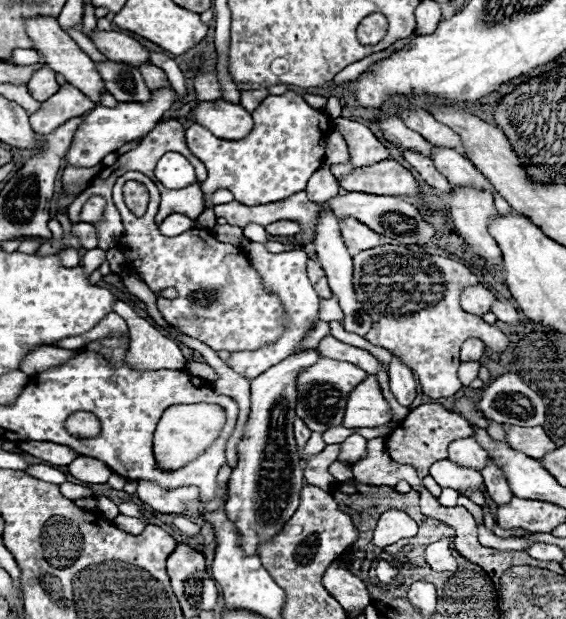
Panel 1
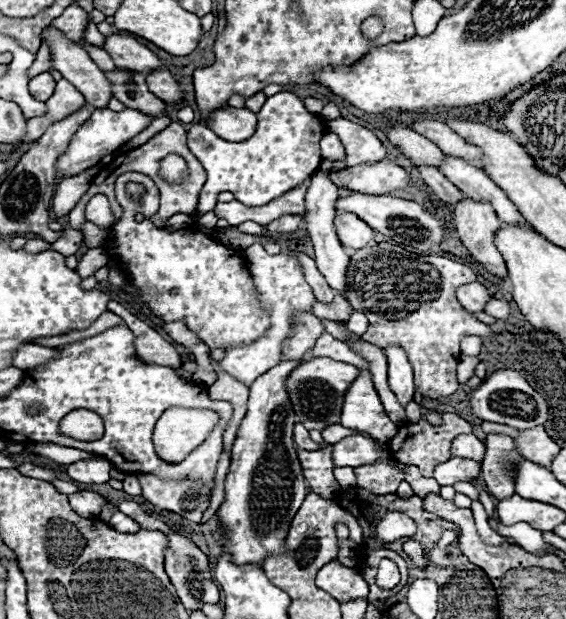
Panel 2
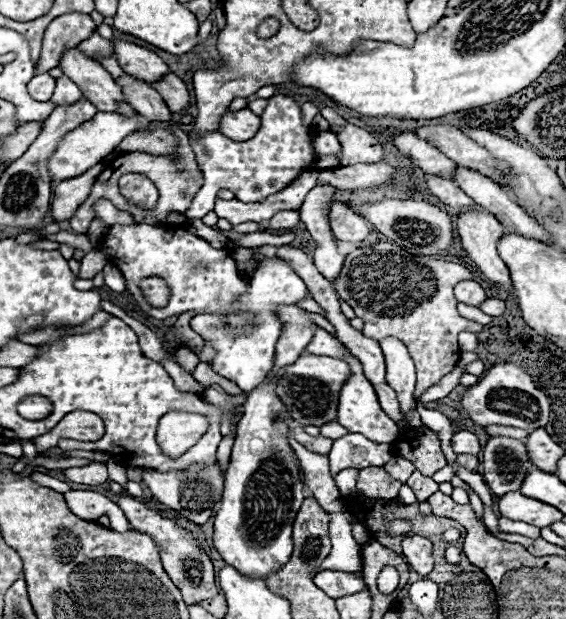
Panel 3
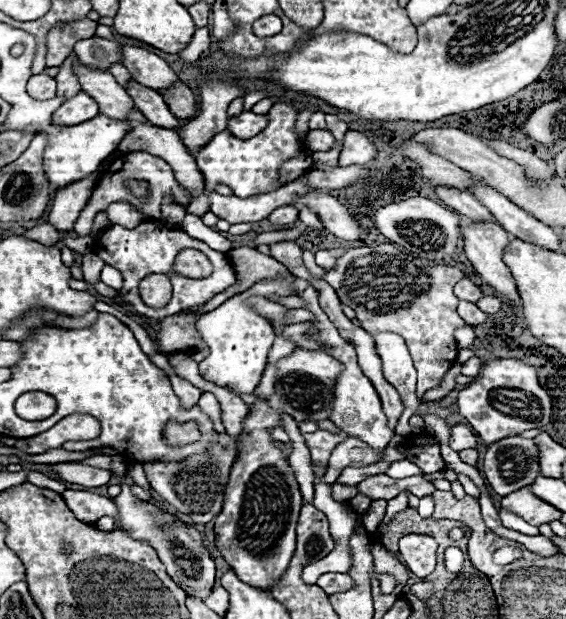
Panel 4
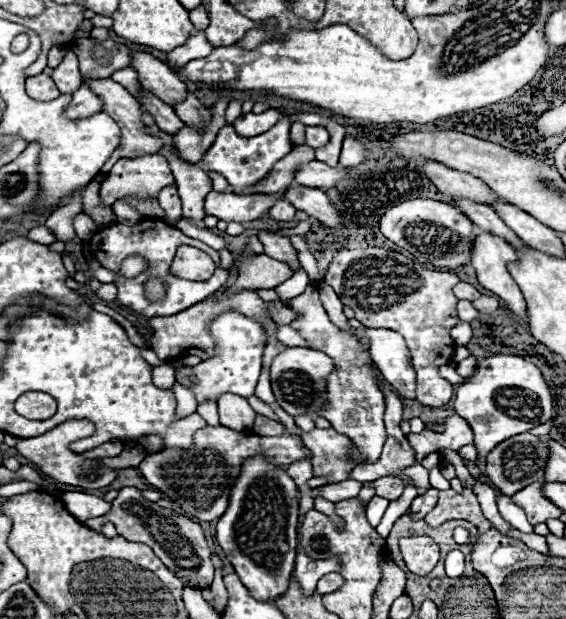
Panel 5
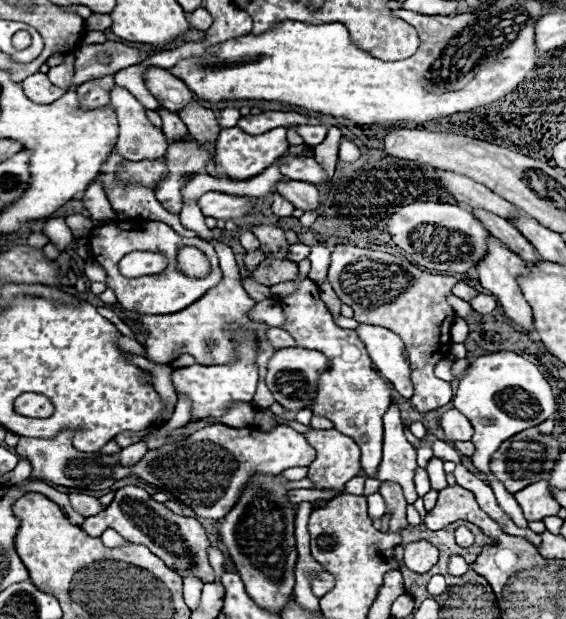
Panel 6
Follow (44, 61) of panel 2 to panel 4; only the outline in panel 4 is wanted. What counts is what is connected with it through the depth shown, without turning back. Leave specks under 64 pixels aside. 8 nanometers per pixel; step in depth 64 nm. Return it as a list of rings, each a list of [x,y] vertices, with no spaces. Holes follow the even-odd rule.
[[[80,18],[52,28],[46,36],[46,68],[60,66],[68,58],[68,54],[72,54],[72,48],[78,40],[94,36],[96,26],[98,24],[94,20]]]

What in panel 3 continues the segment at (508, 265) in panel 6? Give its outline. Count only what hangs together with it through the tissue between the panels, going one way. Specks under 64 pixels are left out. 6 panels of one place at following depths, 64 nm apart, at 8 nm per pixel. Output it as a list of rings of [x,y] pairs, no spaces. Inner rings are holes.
[[[476,206],[458,214],[456,228],[462,240],[462,248],[476,262],[480,272],[484,272],[490,280],[502,286],[510,286],[508,268],[496,250],[504,226],[488,210]]]

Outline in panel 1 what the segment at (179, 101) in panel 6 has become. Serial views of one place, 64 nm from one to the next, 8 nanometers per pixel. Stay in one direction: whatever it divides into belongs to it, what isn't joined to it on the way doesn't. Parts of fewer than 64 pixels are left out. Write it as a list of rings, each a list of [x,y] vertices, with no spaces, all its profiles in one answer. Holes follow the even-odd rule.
[[[94,30],[92,34],[88,34],[88,38],[94,42],[94,46],[108,58],[114,62],[126,62],[132,66],[140,66],[150,62],[148,60],[148,50],[136,42],[134,38],[114,32],[114,30]]]

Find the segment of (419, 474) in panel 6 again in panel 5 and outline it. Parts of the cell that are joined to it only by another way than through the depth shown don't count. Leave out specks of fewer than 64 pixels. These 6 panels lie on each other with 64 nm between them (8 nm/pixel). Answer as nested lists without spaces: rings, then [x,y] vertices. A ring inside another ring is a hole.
[[[414,464],[412,466],[406,467],[400,472],[400,475],[405,475],[411,478],[419,488],[420,495],[424,494],[427,490],[429,475],[427,470],[420,464]]]

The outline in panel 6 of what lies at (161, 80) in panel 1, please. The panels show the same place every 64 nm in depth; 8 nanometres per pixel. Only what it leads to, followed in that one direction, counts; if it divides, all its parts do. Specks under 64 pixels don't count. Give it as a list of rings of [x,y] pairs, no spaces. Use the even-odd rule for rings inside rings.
[[[190,102],[188,106],[184,106],[178,112],[178,116],[186,124],[190,136],[196,138],[200,144],[206,144],[208,152],[214,152],[214,144],[216,144],[216,138],[220,132],[216,114],[204,106],[200,106],[198,102]]]

